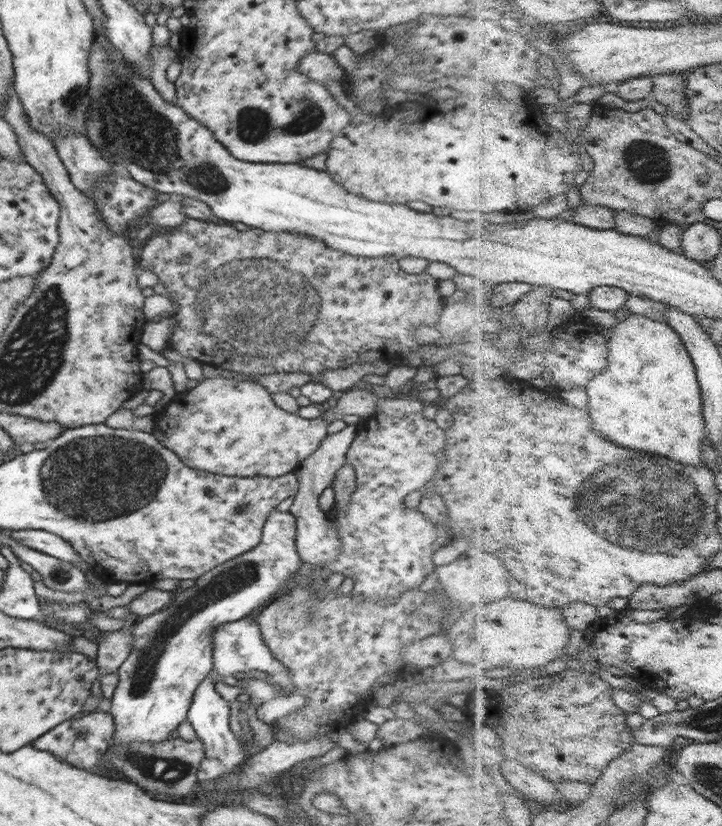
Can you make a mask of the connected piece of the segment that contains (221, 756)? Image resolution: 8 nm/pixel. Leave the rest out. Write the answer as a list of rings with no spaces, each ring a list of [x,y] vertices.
[[[211,670],[204,677],[204,680],[201,680],[199,686],[196,687],[196,692],[193,694],[193,699],[187,712],[186,720],[194,727],[197,738],[205,744],[205,759],[198,768],[198,784],[202,787],[210,787],[223,774],[232,774],[240,771],[243,762],[249,758],[244,754],[241,742],[238,742],[238,737],[234,736],[229,725],[229,718],[234,705],[226,701],[214,689],[216,683],[221,680],[222,676]]]

